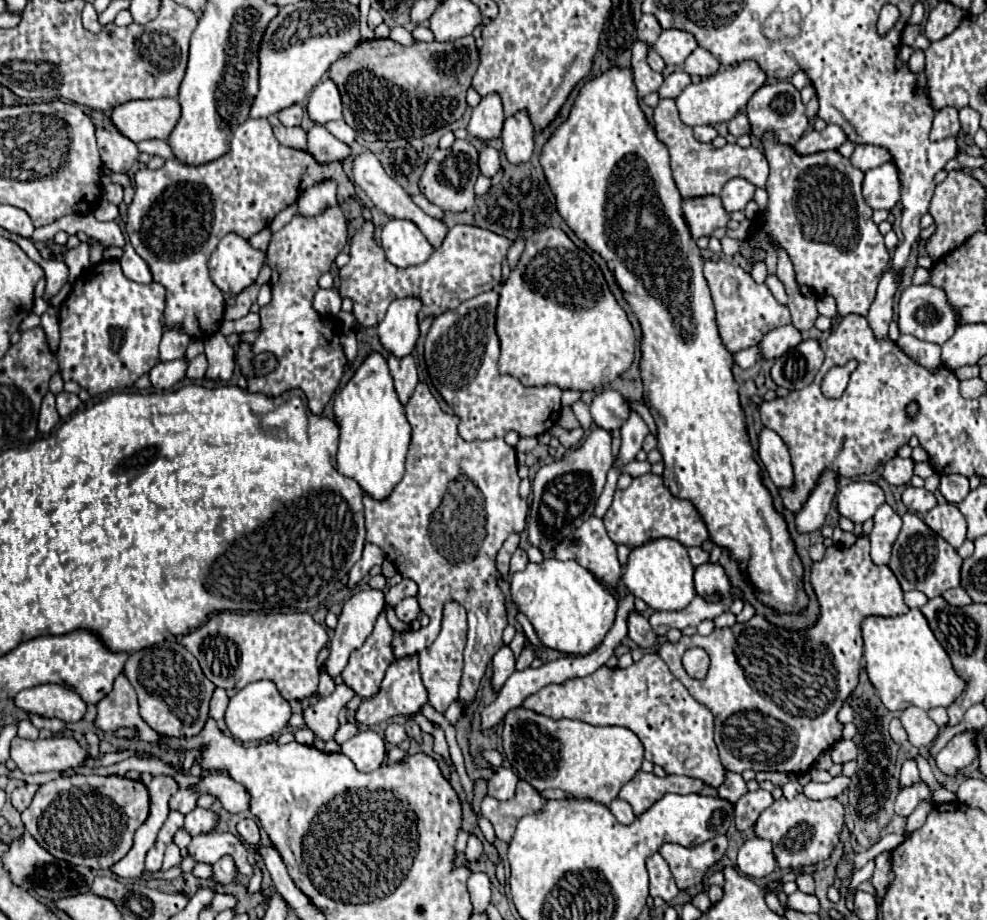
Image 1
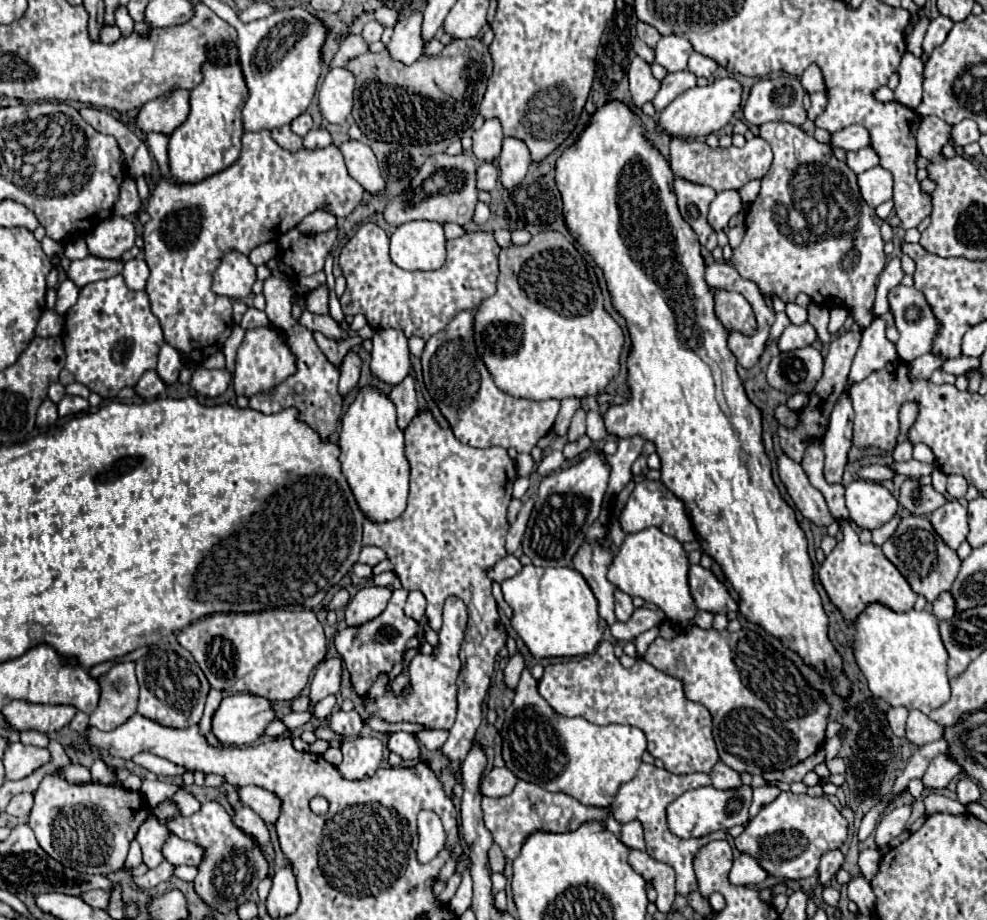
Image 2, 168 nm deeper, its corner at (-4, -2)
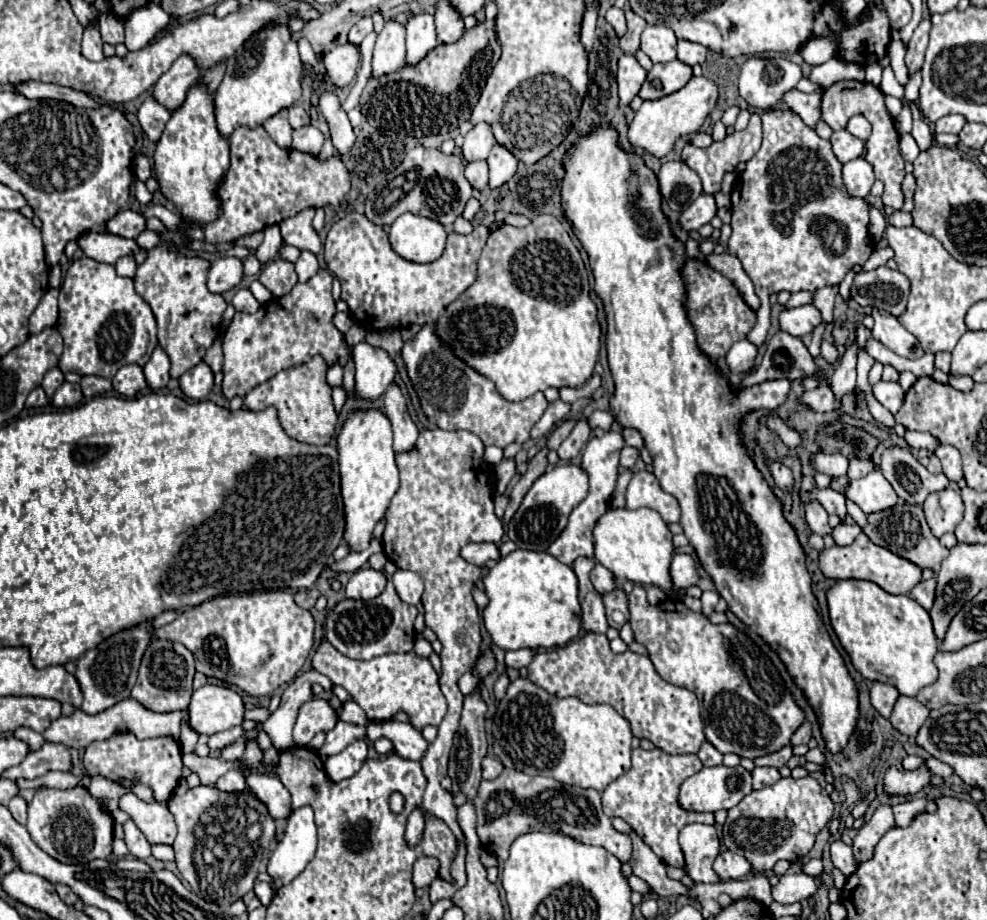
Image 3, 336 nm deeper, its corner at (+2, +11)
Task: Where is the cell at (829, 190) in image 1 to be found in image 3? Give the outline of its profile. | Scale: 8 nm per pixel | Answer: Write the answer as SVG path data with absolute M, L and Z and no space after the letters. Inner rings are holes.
M767 110L761 114L761 122L763 122L763 144L761 144L761 150L747 162L747 168L741 172L737 184L735 184L735 190L731 194L731 214L733 214L733 220L731 220L731 228L733 228L733 234L729 238L729 254L737 256L745 268L745 272L749 274L749 278L753 280L755 284L755 292L760 299L760 307L757 310L757 322L753 326L753 330L747 334L747 340L751 340L755 346L761 346L765 342L765 338L769 333L771 327L771 304L770 296L773 292L781 292L781 290L787 290L787 292L799 292L799 290L819 290L823 286L835 286L835 284L841 284L845 274L853 268L853 266L863 266L867 262L867 258L871 256L873 252L873 240L869 236L869 202L865 198L855 198L855 196L849 196L849 192L845 192L845 184L841 180L841 168L843 164L837 160L837 156L833 156L833 150L831 150L831 144L829 140L823 140L815 134L815 130L811 130L809 126L805 126L805 122L801 120L799 114L795 114L793 110Z

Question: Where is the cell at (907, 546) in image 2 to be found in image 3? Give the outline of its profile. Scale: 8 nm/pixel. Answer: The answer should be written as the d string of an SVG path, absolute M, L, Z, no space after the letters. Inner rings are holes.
M897 504L883 512L869 514L869 524L863 528L863 532L871 538L873 544L879 544L879 546L891 550L893 554L917 564L921 570L929 568L929 570L937 572L937 568L941 568L941 562L945 560L945 556L949 556L949 550L933 536L931 528L925 520L923 508L917 504Z

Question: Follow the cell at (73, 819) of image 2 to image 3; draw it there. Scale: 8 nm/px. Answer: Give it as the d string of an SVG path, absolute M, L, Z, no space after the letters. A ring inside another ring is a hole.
M73 786L67 790L39 788L29 802L27 830L41 850L49 852L49 856L63 864L87 864L97 858L109 858L113 852L113 816L103 808L103 800L93 798L85 786Z

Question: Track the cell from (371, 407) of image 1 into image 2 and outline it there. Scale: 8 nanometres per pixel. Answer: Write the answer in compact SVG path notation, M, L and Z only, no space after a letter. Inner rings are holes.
M371 387L361 389L343 415L339 447L343 475L347 477L363 515L373 523L397 519L407 507L409 465L403 451L403 431L397 427L395 405L391 405L391 399Z

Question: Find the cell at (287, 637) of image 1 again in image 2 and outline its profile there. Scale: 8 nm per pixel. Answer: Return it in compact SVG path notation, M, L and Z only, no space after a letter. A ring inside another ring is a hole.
M271 609L259 613L215 613L203 617L177 633L177 643L185 647L203 669L209 685L227 693L253 693L271 701L293 701L305 689L311 671L325 659L327 639L315 613L309 609Z

